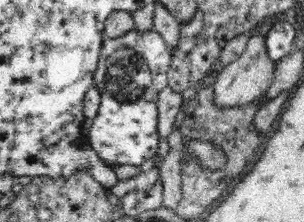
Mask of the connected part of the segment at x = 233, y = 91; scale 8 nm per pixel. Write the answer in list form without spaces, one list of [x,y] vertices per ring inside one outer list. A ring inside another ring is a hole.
[[[252,34],[246,44],[246,50],[238,60],[216,68],[210,81],[214,87],[214,103],[218,107],[242,106],[264,95],[274,80],[276,68],[274,61],[266,51],[266,35]]]

